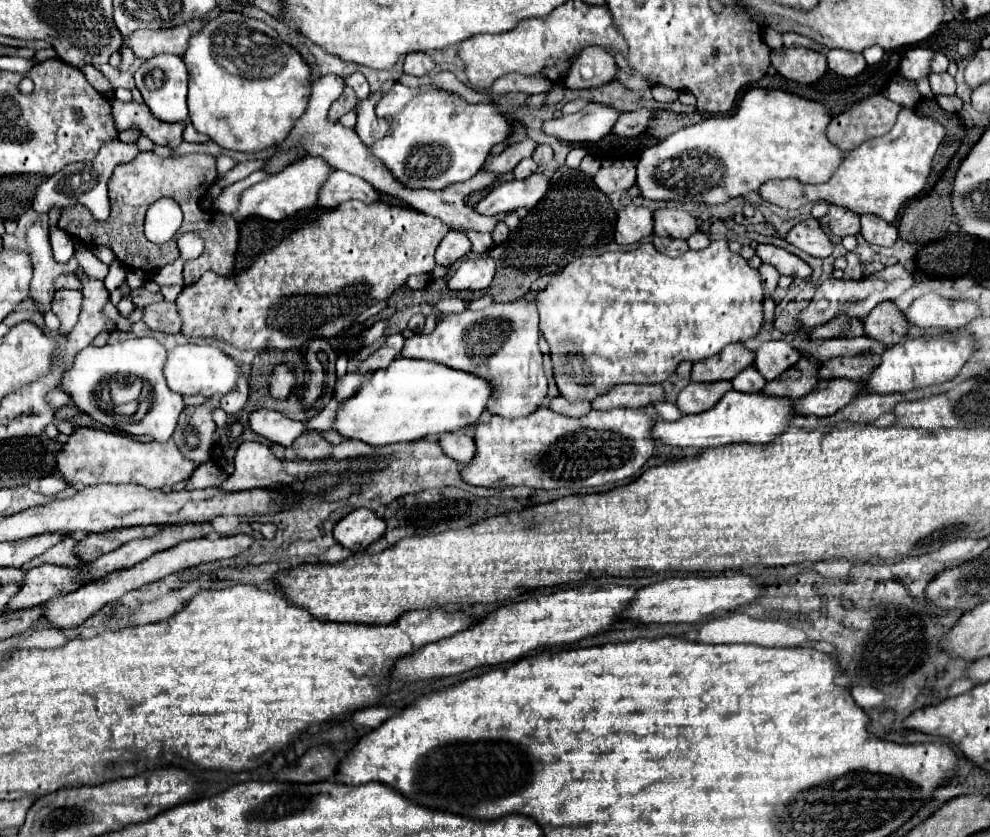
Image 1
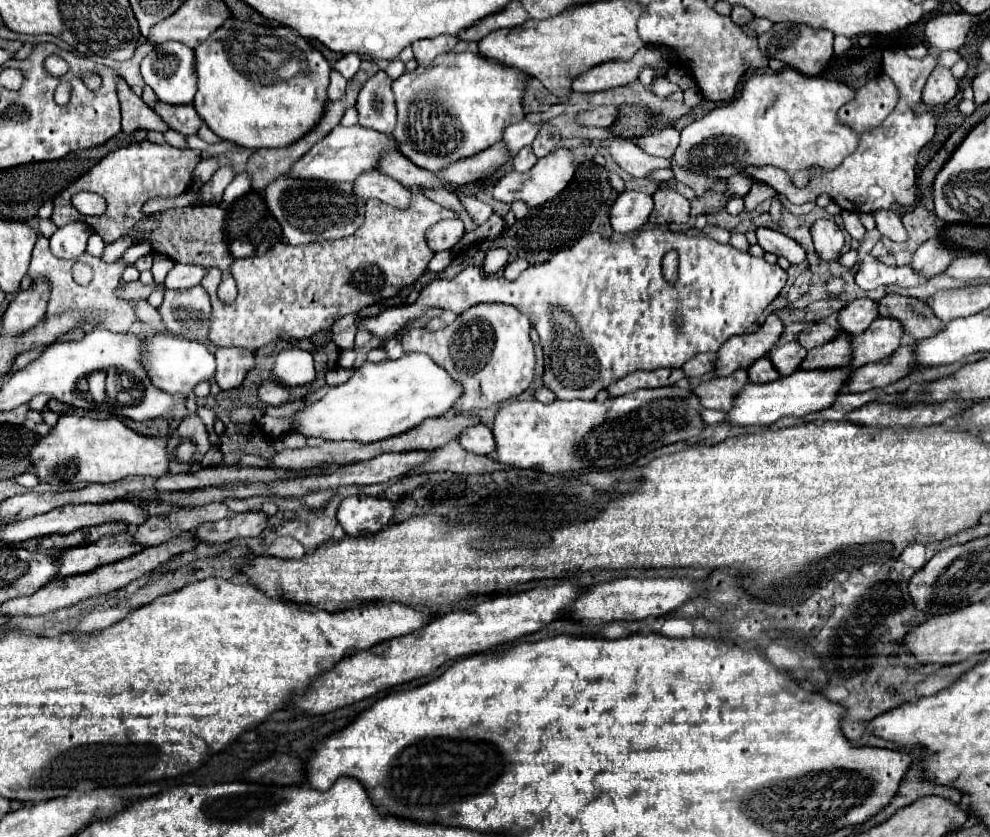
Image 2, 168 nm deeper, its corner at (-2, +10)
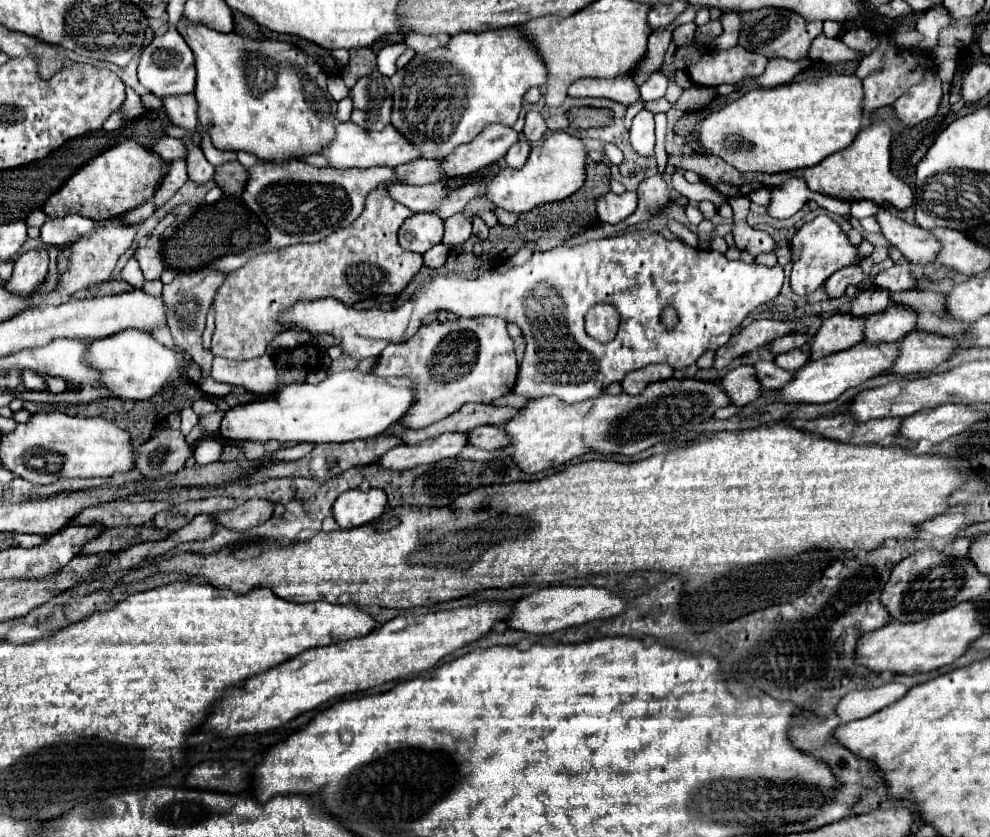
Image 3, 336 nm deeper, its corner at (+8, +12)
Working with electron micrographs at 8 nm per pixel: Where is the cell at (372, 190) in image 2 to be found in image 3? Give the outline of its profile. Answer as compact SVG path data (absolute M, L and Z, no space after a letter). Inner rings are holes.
M442 182L426 186L390 184L386 186L386 192L392 196L392 200L408 206L412 212L432 212L438 202L448 194L448 188Z

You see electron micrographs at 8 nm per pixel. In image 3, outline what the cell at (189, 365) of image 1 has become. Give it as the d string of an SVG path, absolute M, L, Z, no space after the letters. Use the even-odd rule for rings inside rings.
M122 330L118 334L112 334L112 336L106 336L106 338L100 338L100 340L94 340L90 344L90 350L88 350L88 362L100 370L102 374L102 384L108 386L118 398L124 398L124 400L148 400L152 398L156 392L160 392L170 380L176 378L176 372L182 374L182 368L180 368L180 354L182 358L186 356L184 352L180 350L172 350L160 342L156 342L148 332L140 332L140 330Z

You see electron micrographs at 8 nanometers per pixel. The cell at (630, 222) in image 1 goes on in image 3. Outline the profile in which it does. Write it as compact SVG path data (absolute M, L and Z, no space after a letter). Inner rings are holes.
M608 192L598 200L598 218L608 224L618 224L624 218L628 218L638 206L638 196L636 192L624 192L624 194L614 194Z

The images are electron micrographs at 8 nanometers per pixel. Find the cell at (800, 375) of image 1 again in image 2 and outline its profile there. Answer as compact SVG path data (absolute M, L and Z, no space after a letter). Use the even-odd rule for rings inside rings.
M840 330L834 340L826 342L824 346L812 348L808 356L802 362L802 370L816 370L816 368L840 368L850 362L852 356L852 344L850 344L850 334Z

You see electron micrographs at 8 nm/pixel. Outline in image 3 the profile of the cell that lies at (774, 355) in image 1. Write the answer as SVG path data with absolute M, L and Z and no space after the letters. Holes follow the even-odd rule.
M808 346L804 348L798 348L798 350L792 350L792 352L784 352L780 356L774 358L774 362L784 368L784 370L790 370L790 372L796 372L796 368L804 366L808 362Z

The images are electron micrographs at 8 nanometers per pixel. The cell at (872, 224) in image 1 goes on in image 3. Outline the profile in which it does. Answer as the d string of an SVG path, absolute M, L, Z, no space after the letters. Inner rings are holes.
M886 208L876 214L876 220L884 238L896 246L908 258L908 262L930 264L940 252L940 242L928 230L892 216Z

